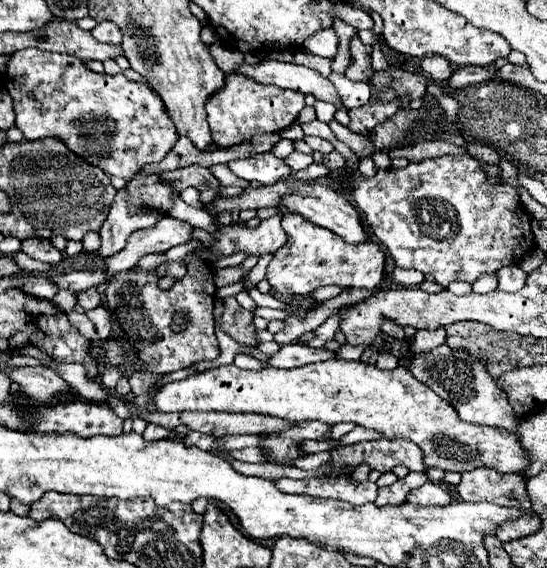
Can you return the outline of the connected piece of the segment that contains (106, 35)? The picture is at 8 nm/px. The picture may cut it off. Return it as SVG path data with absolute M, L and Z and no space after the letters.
M102 21L92 29L92 35L103 43L112 43L120 45L122 43L122 32L112 21Z

